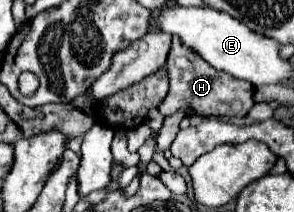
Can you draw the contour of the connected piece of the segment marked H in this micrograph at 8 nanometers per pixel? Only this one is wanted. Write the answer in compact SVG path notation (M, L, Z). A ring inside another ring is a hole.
M172 38L172 48L168 54L168 78L170 78L170 90L166 98L162 100L162 114L170 116L180 108L192 108L192 114L200 116L216 116L216 118L244 118L248 110L252 108L254 100L254 86L246 80L238 80L226 72L214 70L208 62L202 62L198 54L194 54L190 48L182 46L178 38Z

